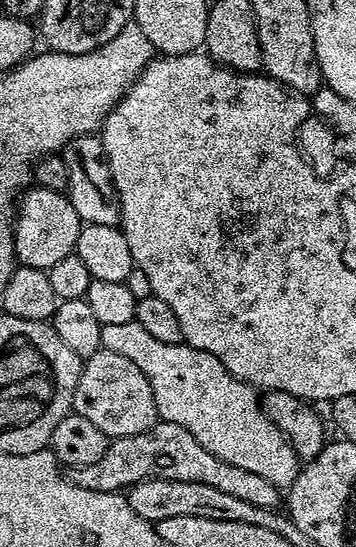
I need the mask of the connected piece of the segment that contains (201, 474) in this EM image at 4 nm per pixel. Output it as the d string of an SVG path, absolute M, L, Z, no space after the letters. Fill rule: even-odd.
M157 420L155 425L138 435L109 440L106 455L102 455L98 463L90 463L90 467L69 468L66 476L78 487L86 487L86 491L103 493L127 491L150 479L178 479L186 483L210 483L210 487L218 487L218 491L227 491L246 503L254 503L254 507L276 509L282 501L282 491L274 483L262 479L262 475L254 475L254 471L245 471L226 463L226 459L218 459L218 455L206 451L186 427L162 420Z

